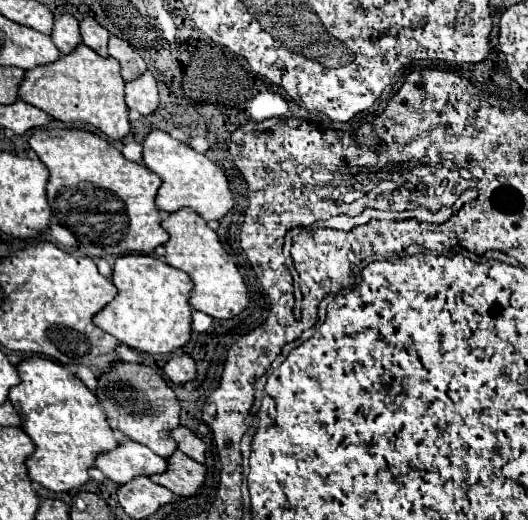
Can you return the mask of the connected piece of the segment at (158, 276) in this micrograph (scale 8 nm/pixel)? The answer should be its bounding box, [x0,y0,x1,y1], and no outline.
[94,254,190,354]

